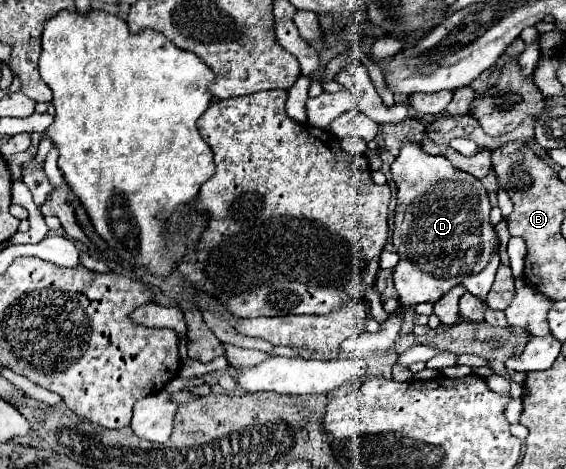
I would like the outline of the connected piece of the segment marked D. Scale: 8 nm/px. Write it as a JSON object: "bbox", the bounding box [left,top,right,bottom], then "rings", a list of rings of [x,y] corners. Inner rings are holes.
{"bbox":[391,141,495,309],"rings":[[[403,141],[391,173],[397,183],[393,245],[401,257],[393,281],[401,309],[423,301],[435,303],[465,275],[483,271],[493,253],[495,229],[489,223],[487,191],[479,179],[455,169],[445,157],[425,153],[421,143]]]}

